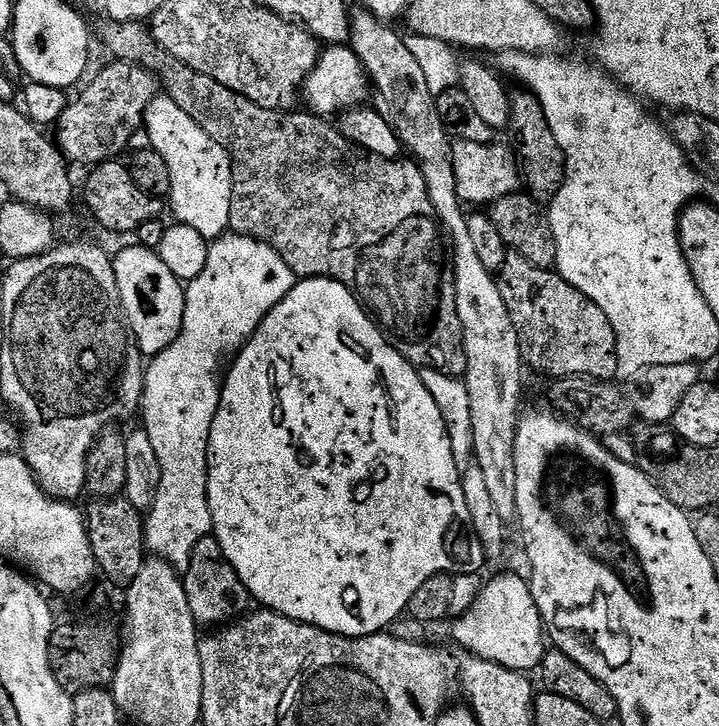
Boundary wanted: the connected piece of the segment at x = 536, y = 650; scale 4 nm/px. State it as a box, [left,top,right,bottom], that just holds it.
[452,576,546,674]

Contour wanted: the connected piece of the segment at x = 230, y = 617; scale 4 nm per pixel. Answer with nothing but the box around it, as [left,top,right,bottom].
[182,534,250,626]

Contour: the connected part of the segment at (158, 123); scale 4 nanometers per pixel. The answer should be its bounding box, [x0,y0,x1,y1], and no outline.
[143,94,232,242]

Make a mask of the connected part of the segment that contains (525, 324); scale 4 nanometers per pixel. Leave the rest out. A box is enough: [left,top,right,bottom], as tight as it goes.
[498,254,618,382]

